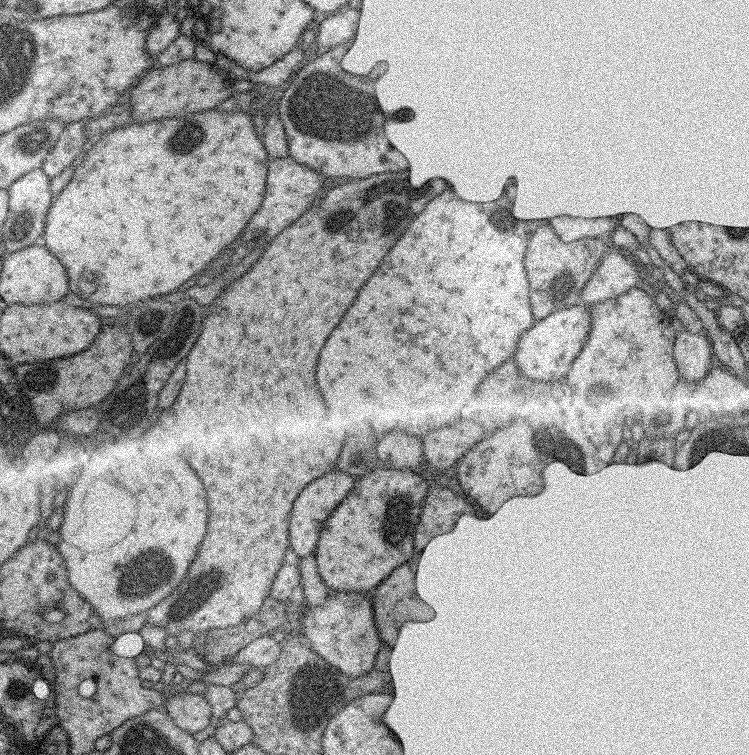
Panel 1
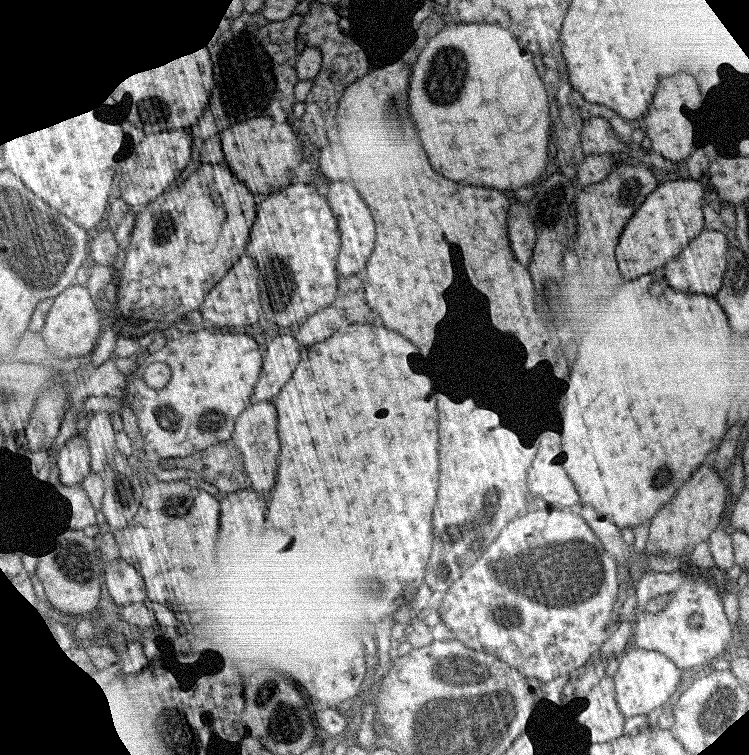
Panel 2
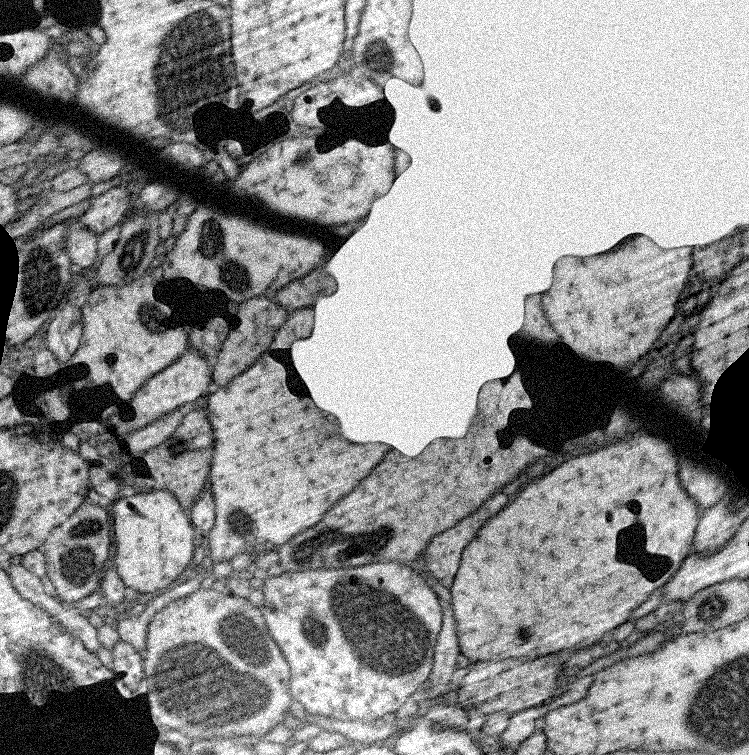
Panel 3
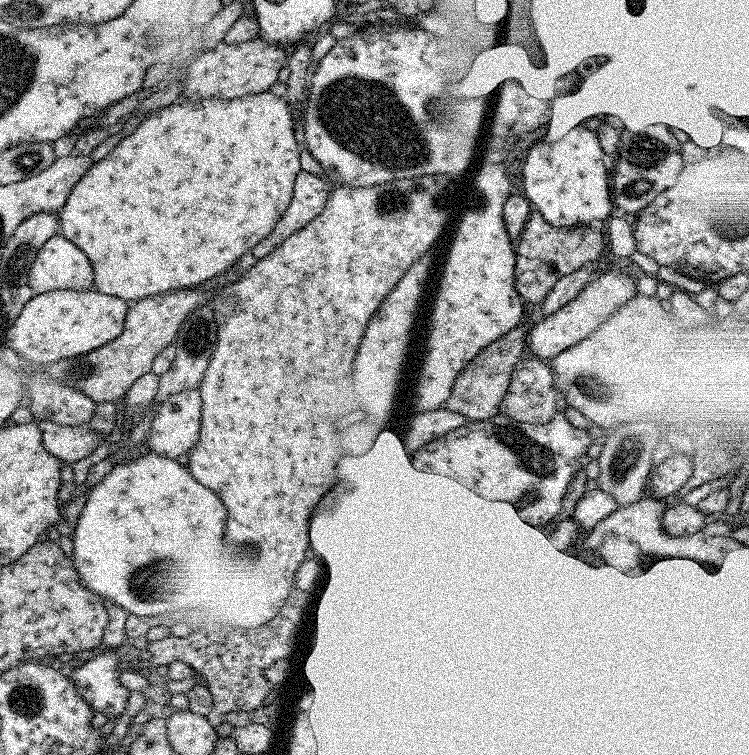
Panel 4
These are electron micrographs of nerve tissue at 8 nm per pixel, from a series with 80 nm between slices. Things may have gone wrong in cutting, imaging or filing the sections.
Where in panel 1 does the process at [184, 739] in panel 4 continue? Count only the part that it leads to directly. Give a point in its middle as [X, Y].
[190, 713]

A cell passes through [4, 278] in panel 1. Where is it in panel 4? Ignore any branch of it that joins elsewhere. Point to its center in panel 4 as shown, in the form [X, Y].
[60, 265]

